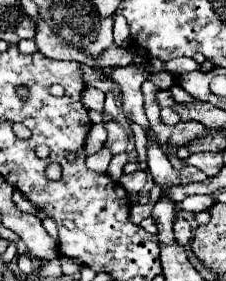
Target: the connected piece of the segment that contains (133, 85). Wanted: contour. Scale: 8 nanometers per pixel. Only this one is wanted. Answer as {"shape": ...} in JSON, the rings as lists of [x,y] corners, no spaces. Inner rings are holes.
{"shape":[[[116,66],[110,70],[110,74],[106,74],[106,78],[110,78],[112,82],[116,82],[120,86],[120,102],[122,102],[122,112],[130,122],[136,122],[144,128],[148,128],[146,122],[146,114],[144,114],[144,98],[140,92],[140,86],[144,84],[144,74],[138,72],[134,66],[132,68],[122,68]]]}

